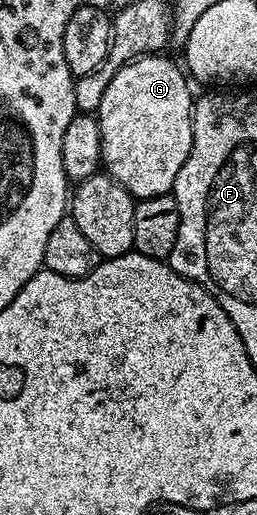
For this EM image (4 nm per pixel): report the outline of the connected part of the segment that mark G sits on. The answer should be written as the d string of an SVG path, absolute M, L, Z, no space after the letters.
M160 53L143 55L118 69L118 73L114 73L114 81L110 81L110 85L106 85L106 93L102 93L102 105L98 112L102 129L100 161L103 170L114 181L118 181L118 185L125 187L137 201L169 194L176 183L178 169L182 169L192 148L194 91L188 88L189 80L185 72L164 57Z

